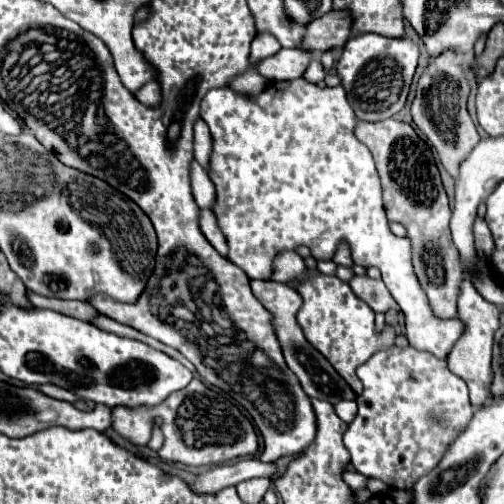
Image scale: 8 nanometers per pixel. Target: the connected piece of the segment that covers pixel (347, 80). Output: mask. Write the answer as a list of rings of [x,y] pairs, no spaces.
[[[374,33],[350,37],[342,47],[336,71],[342,79],[348,103],[360,121],[384,121],[394,117],[408,99],[412,77],[416,71],[418,47],[408,37],[388,39]]]

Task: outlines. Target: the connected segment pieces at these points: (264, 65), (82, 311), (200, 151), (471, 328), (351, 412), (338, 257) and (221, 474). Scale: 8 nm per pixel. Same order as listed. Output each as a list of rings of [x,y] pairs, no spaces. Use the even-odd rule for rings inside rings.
[[[280,49],[278,55],[260,61],[258,71],[260,71],[260,75],[264,75],[270,81],[274,81],[274,79],[276,81],[288,81],[288,79],[292,81],[292,79],[302,77],[310,59],[312,59],[310,51]]]
[[[26,291],[26,297],[34,307],[52,309],[52,311],[58,311],[62,315],[76,317],[82,321],[92,321],[98,315],[86,301],[64,301],[64,299],[54,299],[54,297],[42,297],[34,291]]]
[[[202,119],[194,123],[194,157],[206,169],[206,161],[210,161],[210,131]]]
[[[468,279],[462,281],[458,295],[458,319],[464,323],[464,331],[460,339],[454,343],[454,347],[450,349],[446,361],[448,361],[448,369],[466,381],[470,389],[470,401],[474,407],[480,407],[490,397],[488,389],[490,389],[492,341],[494,341],[494,331],[500,327],[500,315],[502,311],[494,303],[488,303]]]
[[[356,401],[336,403],[336,405],[334,405],[334,411],[336,411],[336,415],[338,415],[342,421],[350,423],[350,421],[356,417]]]
[[[340,243],[340,245],[338,245],[332,261],[334,261],[336,265],[344,265],[344,267],[352,267],[352,265],[354,265],[354,261],[352,261],[352,257],[350,257],[350,247],[348,247],[348,243]]]
[[[244,459],[234,465],[220,465],[206,473],[200,473],[196,475],[192,483],[188,483],[188,487],[196,495],[212,495],[224,487],[238,485],[240,481],[246,481],[252,477],[274,477],[274,475],[276,475],[274,463],[262,463],[258,459]]]

